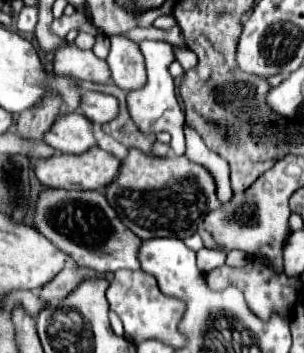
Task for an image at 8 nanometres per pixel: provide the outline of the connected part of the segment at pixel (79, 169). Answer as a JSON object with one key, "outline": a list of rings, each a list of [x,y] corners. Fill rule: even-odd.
{"outline":[[[94,146],[86,154],[78,156],[68,156],[68,154],[54,154],[52,158],[46,160],[36,160],[34,172],[38,180],[48,186],[48,188],[64,188],[64,190],[104,190],[114,178],[118,176],[120,170],[120,160],[102,148]]]}

